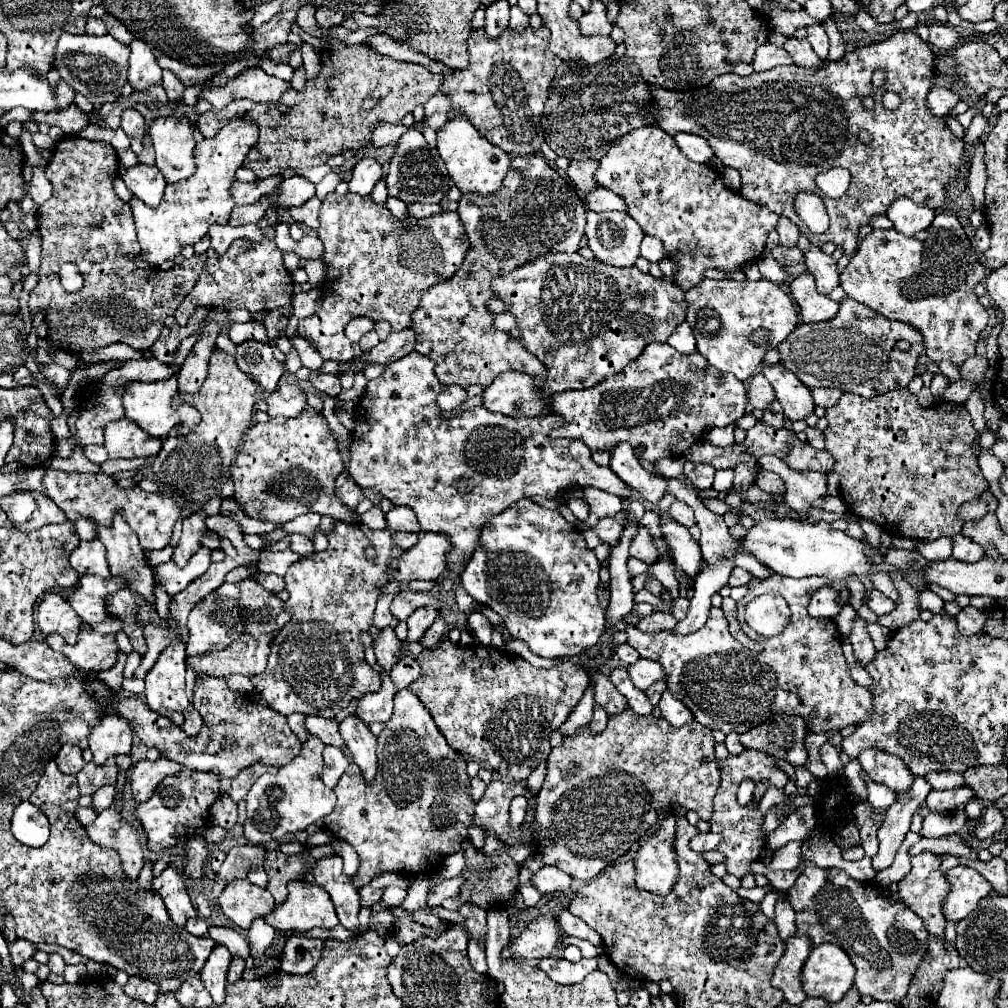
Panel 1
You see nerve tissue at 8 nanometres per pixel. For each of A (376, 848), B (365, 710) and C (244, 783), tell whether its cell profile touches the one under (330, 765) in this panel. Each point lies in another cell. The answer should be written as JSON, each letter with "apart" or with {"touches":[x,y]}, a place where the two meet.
{"A":{"touches":[341,777]},"B":"apart","C":"apart"}

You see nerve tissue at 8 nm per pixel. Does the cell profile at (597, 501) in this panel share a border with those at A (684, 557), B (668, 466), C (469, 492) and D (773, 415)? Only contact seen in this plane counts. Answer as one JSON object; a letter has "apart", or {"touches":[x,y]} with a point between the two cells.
{"A":"apart","B":"apart","C":{"touches":[603,490]},"D":"apart"}

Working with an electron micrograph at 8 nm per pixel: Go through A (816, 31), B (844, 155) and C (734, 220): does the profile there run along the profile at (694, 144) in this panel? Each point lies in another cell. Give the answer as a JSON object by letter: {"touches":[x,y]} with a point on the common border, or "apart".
{"A":"apart","B":{"touches":[699,136]},"C":{"touches":[686,154]}}

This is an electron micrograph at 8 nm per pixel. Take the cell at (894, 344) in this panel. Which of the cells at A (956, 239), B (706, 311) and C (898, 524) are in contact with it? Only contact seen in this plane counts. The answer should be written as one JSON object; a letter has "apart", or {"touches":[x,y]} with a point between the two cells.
{"A":{"touches":[891,319]},"B":{"touches":[788,334]},"C":{"touches":[873,396]}}

